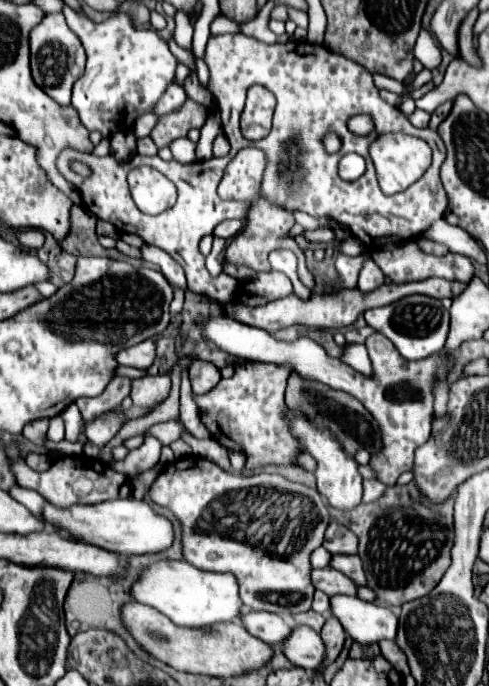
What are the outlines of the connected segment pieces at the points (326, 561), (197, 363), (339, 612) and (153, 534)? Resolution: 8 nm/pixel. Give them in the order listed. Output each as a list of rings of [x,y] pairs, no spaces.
[[[322,546],[312,552],[312,566],[314,568],[326,568],[326,566],[330,566],[330,560],[332,560],[332,554]]]
[[[194,360],[190,366],[190,372],[194,372],[194,394],[206,394],[220,382],[220,370],[204,360]]]
[[[332,596],[332,614],[342,622],[346,634],[362,644],[378,644],[380,640],[394,640],[398,618],[390,608],[374,602],[360,600],[356,596]]]
[[[136,498],[102,502],[98,506],[72,506],[68,510],[58,510],[46,504],[44,522],[70,532],[76,540],[82,538],[82,542],[88,542],[98,548],[118,552],[124,556],[158,554],[158,552],[168,550],[174,542],[172,522],[166,516],[156,514],[150,504],[146,504],[144,500],[136,500]]]

